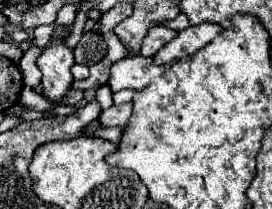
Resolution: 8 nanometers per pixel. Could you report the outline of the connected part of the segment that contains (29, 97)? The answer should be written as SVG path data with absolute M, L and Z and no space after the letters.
M25 87L23 91L21 91L21 99L19 99L23 105L27 105L27 107L31 107L31 109L37 109L37 111L45 111L45 101L33 91L33 89L29 89L29 87Z

